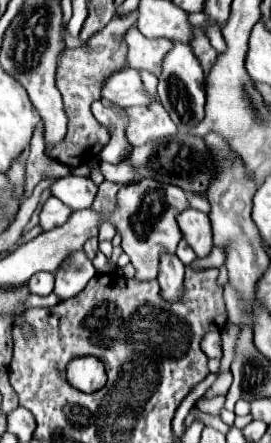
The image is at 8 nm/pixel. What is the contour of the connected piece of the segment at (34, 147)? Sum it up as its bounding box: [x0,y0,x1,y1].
[23,123,69,199]

